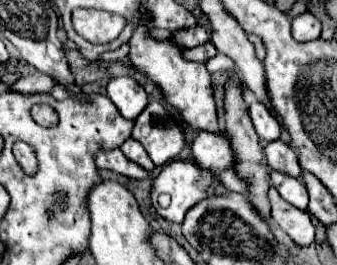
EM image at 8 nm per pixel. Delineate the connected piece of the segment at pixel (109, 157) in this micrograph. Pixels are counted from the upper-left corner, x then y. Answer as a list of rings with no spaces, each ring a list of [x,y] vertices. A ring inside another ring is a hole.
[[[115,149],[115,151],[99,151],[97,157],[95,157],[95,163],[99,169],[109,169],[113,173],[121,173],[129,179],[149,179],[151,173],[141,169],[139,165],[135,165],[133,161],[125,159],[125,155],[121,153],[121,149]]]

